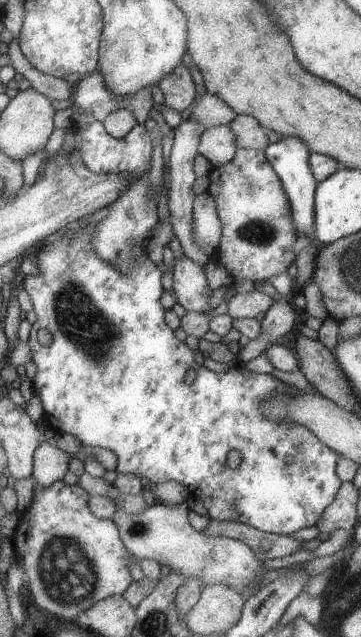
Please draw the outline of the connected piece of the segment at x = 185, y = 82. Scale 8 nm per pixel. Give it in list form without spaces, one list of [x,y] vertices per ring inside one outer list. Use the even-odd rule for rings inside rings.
[[[179,65],[174,73],[164,77],[157,86],[164,94],[164,104],[176,111],[183,112],[196,99],[196,85],[192,80],[190,70],[184,65]]]

